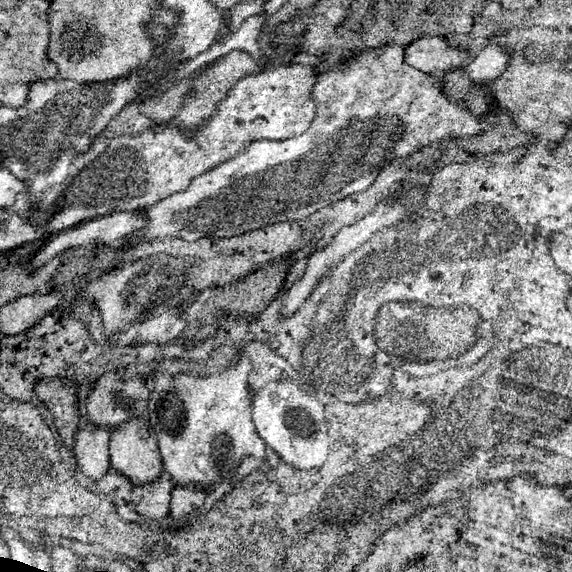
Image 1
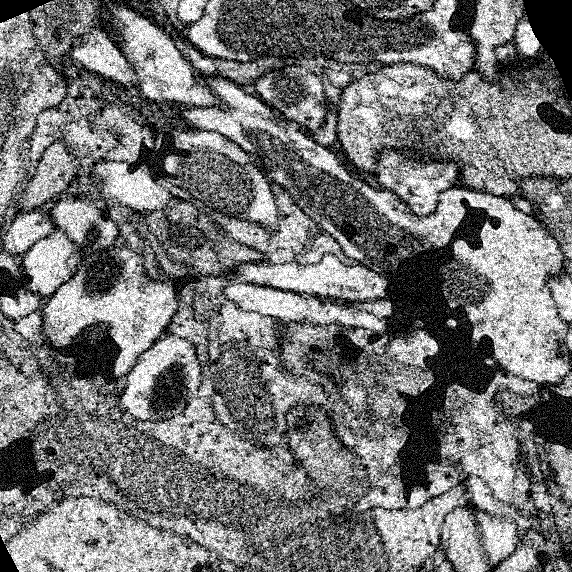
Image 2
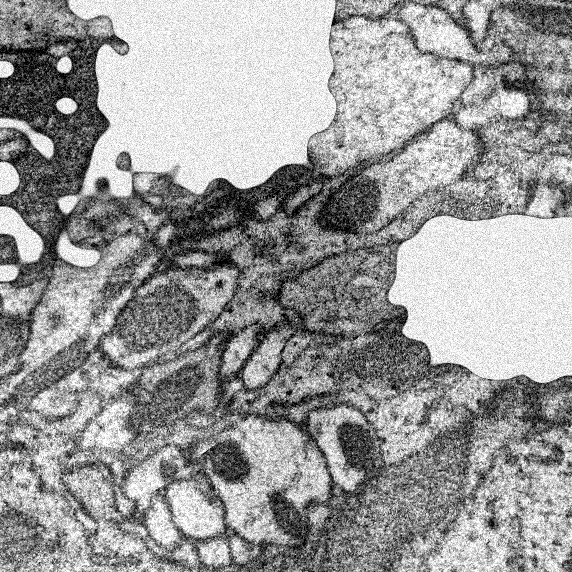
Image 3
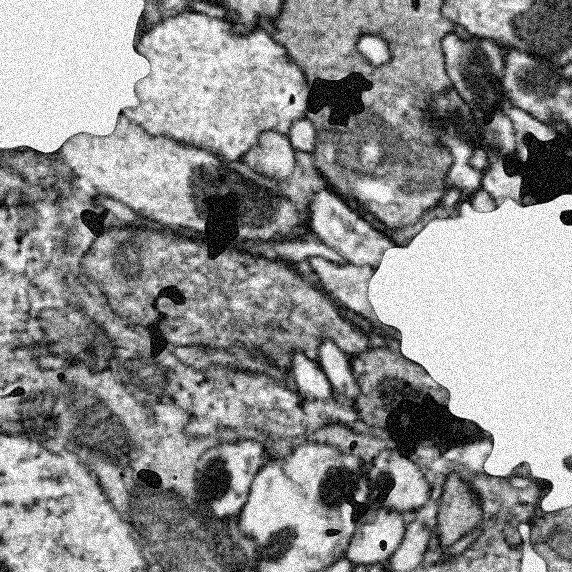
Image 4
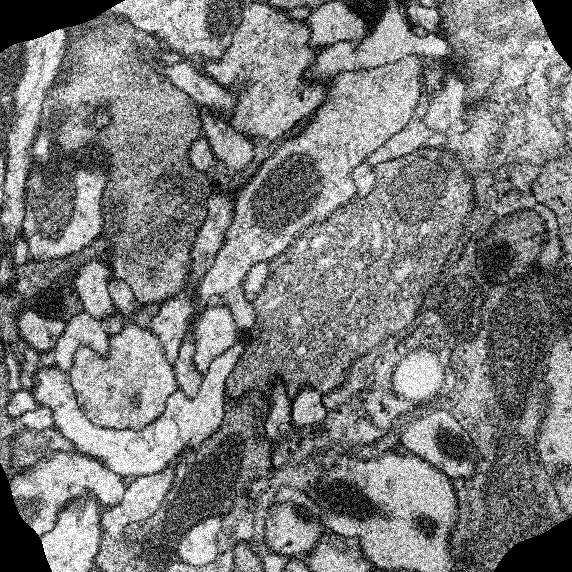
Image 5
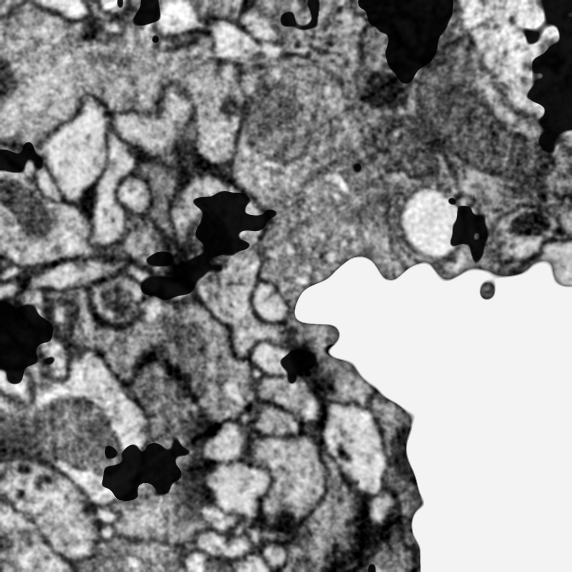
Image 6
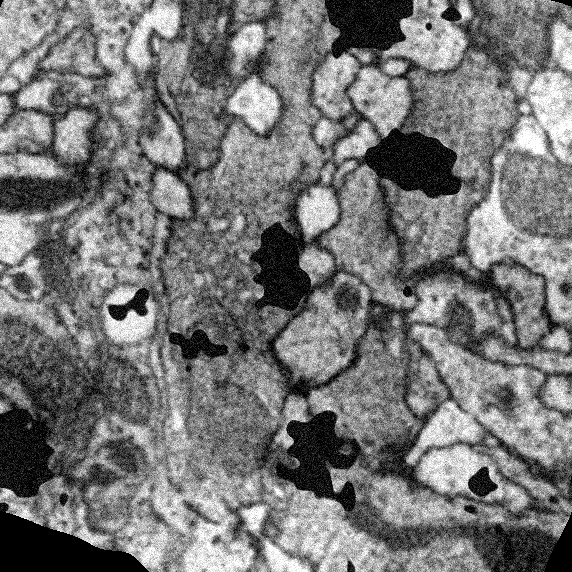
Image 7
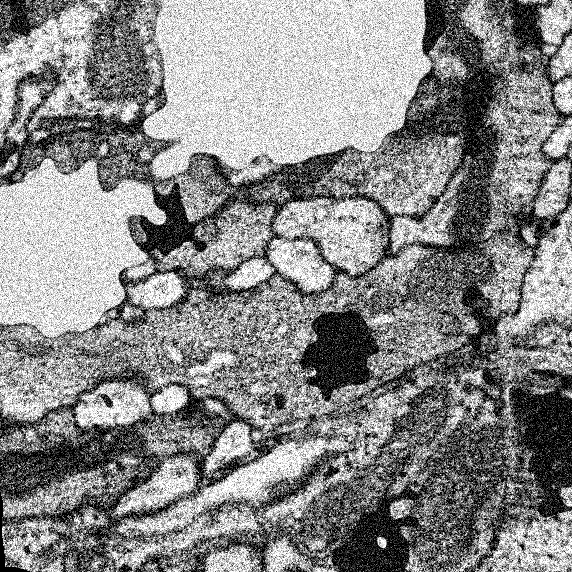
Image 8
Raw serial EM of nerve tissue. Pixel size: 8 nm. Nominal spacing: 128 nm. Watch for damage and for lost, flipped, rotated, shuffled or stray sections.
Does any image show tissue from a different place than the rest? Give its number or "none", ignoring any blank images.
none

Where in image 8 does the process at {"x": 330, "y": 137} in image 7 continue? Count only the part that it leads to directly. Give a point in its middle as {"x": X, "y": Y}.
{"x": 132, "y": 314}

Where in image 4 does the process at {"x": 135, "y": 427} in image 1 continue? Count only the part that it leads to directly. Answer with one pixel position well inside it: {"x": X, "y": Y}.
{"x": 377, "y": 533}

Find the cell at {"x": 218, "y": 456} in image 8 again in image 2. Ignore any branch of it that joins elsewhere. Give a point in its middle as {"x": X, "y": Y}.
{"x": 285, "y": 307}

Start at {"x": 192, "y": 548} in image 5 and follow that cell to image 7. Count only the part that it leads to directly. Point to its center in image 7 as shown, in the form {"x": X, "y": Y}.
{"x": 163, "y": 15}

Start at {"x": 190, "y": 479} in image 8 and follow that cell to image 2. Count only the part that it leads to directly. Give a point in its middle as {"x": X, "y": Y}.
{"x": 331, "y": 279}

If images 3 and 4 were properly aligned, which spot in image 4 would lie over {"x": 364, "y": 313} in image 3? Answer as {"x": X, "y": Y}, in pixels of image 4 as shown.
{"x": 198, "y": 305}

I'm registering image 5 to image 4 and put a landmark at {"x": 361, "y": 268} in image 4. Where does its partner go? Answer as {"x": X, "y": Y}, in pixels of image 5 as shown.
{"x": 210, "y": 304}

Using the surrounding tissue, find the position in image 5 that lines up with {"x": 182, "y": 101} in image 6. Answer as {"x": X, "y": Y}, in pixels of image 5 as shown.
{"x": 389, "y": 101}

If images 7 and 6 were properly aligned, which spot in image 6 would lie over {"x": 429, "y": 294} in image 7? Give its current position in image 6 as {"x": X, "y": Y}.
{"x": 142, "y": 309}

